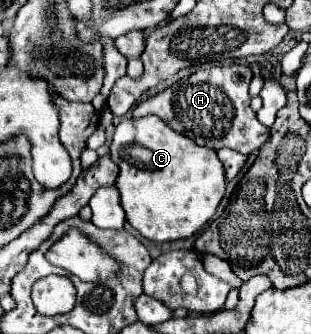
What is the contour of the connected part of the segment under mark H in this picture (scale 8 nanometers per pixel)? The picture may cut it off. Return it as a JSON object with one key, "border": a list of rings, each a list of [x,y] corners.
{"border":[[[225,65],[197,71],[185,79],[179,79],[155,97],[141,101],[133,109],[133,117],[139,119],[145,115],[157,115],[173,131],[193,139],[197,145],[211,147],[215,151],[221,147],[229,147],[249,155],[257,151],[265,141],[269,141],[269,127],[261,125],[253,109],[249,107],[251,77],[253,73],[247,65]]]}

